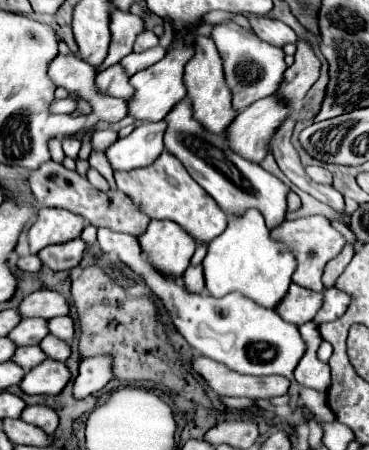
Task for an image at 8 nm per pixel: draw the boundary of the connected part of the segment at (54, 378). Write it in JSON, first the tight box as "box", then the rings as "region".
{"box":[20,359,70,395],"region":[[[46,359],[26,373],[20,389],[26,395],[58,395],[70,381],[70,371],[64,363]]]}

